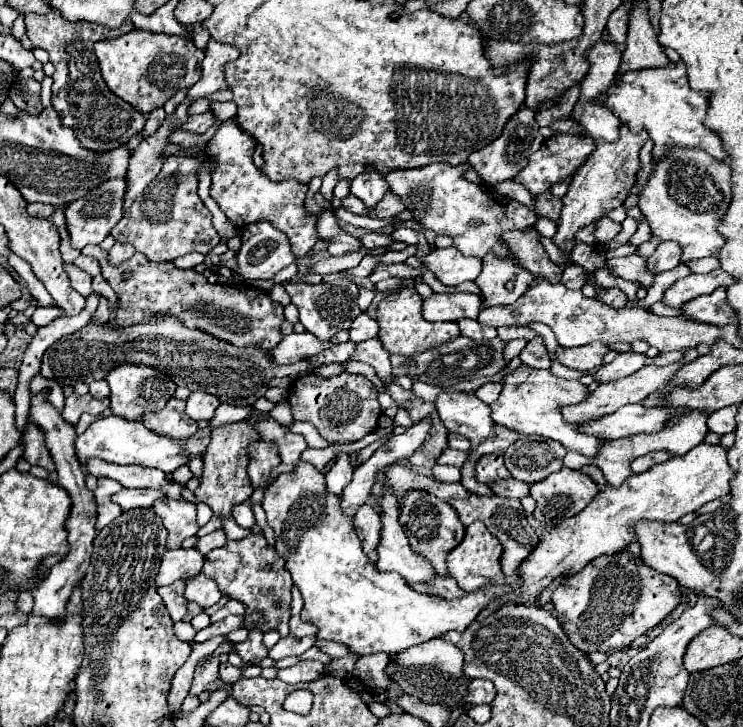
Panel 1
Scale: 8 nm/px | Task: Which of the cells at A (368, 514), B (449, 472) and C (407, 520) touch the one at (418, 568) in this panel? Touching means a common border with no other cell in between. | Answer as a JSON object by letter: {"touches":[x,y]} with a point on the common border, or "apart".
{"A":{"touches":[381,529]},"B":"apart","C":{"touches":[410,542]}}

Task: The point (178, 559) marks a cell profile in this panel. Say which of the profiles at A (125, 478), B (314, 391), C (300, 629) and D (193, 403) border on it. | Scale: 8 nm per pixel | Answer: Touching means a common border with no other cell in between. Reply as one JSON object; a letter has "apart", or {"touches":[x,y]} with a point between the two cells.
{"A":"apart","B":"apart","C":"apart","D":"apart"}

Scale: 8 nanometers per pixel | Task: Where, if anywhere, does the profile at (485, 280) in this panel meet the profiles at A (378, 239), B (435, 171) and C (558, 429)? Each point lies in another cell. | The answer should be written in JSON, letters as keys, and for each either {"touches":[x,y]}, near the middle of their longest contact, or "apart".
{"A":"apart","B":{"touches":[496,252]},"C":"apart"}

